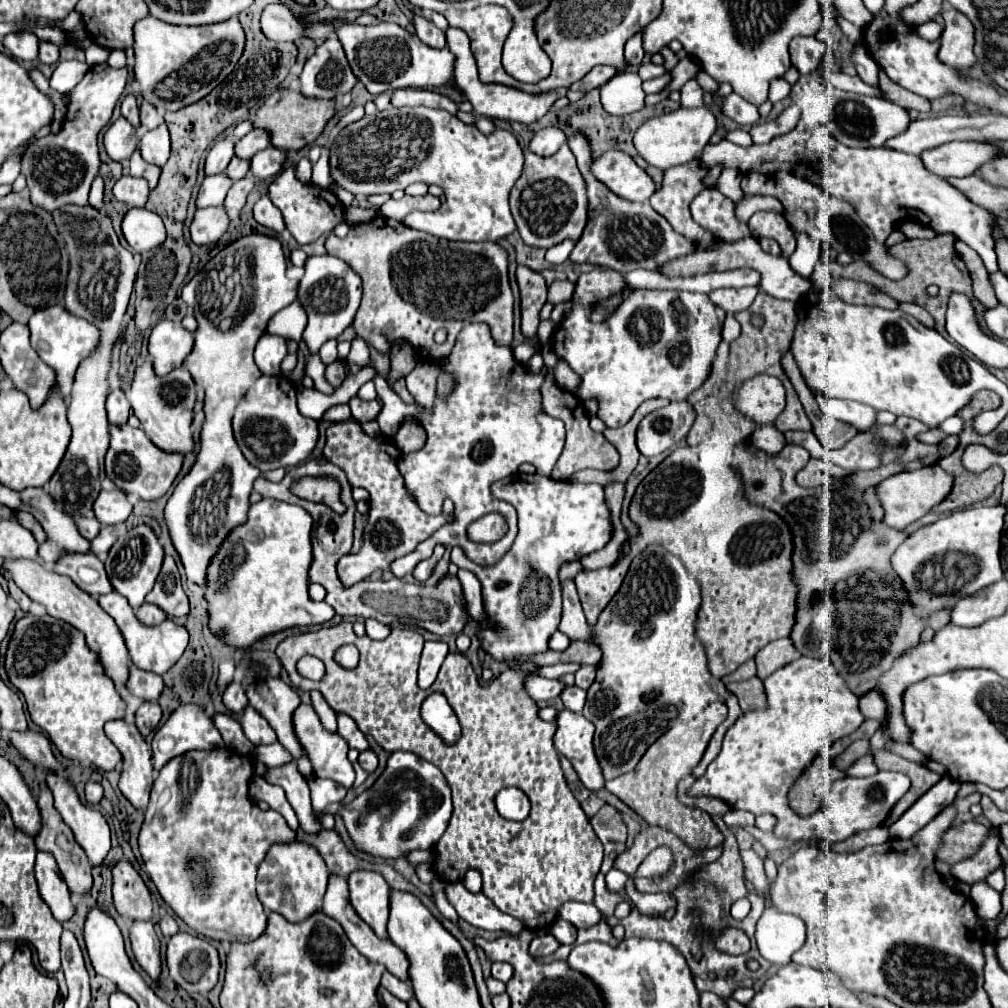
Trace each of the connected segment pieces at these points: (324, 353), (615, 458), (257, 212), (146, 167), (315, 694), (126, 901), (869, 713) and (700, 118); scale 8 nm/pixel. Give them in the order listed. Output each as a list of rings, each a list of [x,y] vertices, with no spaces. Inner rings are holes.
[[[336,339],[326,341],[326,343],[322,345],[322,349],[320,349],[320,359],[322,359],[324,365],[330,365],[330,363],[334,363],[334,361],[342,361],[342,359],[338,357],[338,351],[336,351]]]
[[[554,355],[552,361],[548,361],[548,373],[544,379],[544,411],[550,417],[556,417],[560,421],[564,421],[566,425],[566,445],[564,451],[556,463],[556,467],[552,469],[552,479],[568,479],[572,473],[580,471],[580,469],[597,469],[602,471],[612,471],[618,467],[620,463],[620,453],[612,445],[604,439],[602,433],[594,433],[588,425],[588,411],[584,407],[584,403],[580,401],[580,397],[574,397],[574,393],[564,391],[554,375],[554,367],[558,363],[558,357]]]
[[[262,195],[260,201],[254,205],[254,219],[260,225],[264,225],[276,233],[284,231],[284,219],[280,217],[280,211],[276,209],[276,205],[270,201],[268,195]]]
[[[138,144],[136,151],[134,151],[130,157],[128,173],[130,173],[130,175],[134,175],[134,177],[144,177],[144,179],[148,179],[150,189],[152,189],[152,187],[156,187],[156,181],[158,181],[158,177],[160,177],[161,168],[156,165],[146,163],[140,154]]]
[[[312,691],[310,695],[312,695],[312,707],[314,707],[314,711],[318,713],[320,721],[324,723],[324,729],[326,729],[328,733],[336,733],[336,713],[334,713],[334,711],[330,709],[330,705],[324,701],[324,697],[322,697],[320,691]]]
[[[122,859],[114,865],[112,875],[114,875],[112,895],[116,911],[130,921],[150,921],[152,897],[138,871],[126,859]]]
[[[868,691],[864,697],[859,698],[859,708],[864,719],[882,719],[884,717],[884,701],[880,693]]]
[[[680,107],[674,113],[666,113],[660,117],[648,119],[634,135],[634,147],[636,151],[658,169],[668,169],[680,163],[688,163],[694,157],[702,153],[708,139],[716,133],[716,115],[710,111],[710,107]]]

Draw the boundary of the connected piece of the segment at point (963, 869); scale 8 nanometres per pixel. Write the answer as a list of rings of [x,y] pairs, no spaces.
[[[990,831],[984,843],[980,845],[980,849],[972,857],[962,859],[950,867],[952,877],[958,879],[960,883],[972,883],[972,881],[986,879],[988,873],[992,873],[994,869],[1002,865],[1000,855],[998,855],[998,843],[1000,843],[998,835]]]

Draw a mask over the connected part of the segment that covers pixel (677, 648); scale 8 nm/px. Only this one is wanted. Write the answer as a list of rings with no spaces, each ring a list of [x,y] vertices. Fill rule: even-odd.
[[[646,553],[634,559],[630,565],[632,573],[624,577],[620,591],[600,613],[596,625],[588,625],[575,583],[570,580],[584,571],[582,563],[566,561],[558,571],[560,581],[564,583],[560,631],[572,641],[592,641],[596,645],[600,641],[602,659],[598,663],[596,681],[588,689],[582,715],[596,727],[594,753],[606,779],[630,773],[646,749],[664,735],[672,723],[692,719],[708,703],[718,699],[718,693],[712,689],[712,675],[706,665],[704,647],[694,635],[696,611],[700,607],[700,587],[680,563],[672,565],[670,559],[666,559],[666,565],[662,565],[664,569],[660,571],[664,587],[652,589],[652,581],[648,581],[636,565],[660,565],[660,561],[654,563],[654,559],[660,557]],[[636,713],[638,721],[620,721]]]

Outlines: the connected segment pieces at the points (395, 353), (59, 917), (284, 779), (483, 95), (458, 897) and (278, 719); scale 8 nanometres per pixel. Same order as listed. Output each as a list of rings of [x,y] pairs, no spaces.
[[[398,343],[390,353],[390,361],[392,361],[392,367],[390,367],[386,381],[388,381],[388,385],[394,385],[394,381],[406,377],[416,367],[418,357],[416,357],[416,353],[412,351],[410,345]]]
[[[38,853],[34,873],[36,873],[40,897],[50,907],[54,919],[60,923],[70,921],[74,915],[74,905],[70,903],[70,891],[60,877],[54,857],[48,853]]]
[[[288,763],[288,765],[278,767],[278,769],[268,769],[266,781],[274,783],[274,785],[280,785],[286,791],[286,799],[292,805],[292,809],[296,811],[298,821],[300,821],[300,829],[304,833],[318,835],[320,831],[324,831],[322,823],[316,819],[316,813],[312,809],[308,783],[300,775],[296,763]]]
[[[450,27],[446,31],[446,41],[448,41],[448,49],[456,55],[456,69],[454,69],[454,79],[456,83],[460,85],[464,97],[472,103],[474,107],[474,113],[478,115],[484,115],[488,119],[502,119],[502,121],[518,121],[518,123],[524,123],[524,125],[530,125],[534,121],[538,121],[540,117],[544,117],[548,113],[548,109],[552,107],[552,103],[558,99],[558,97],[566,96],[568,89],[552,89],[552,91],[546,91],[546,93],[524,93],[520,89],[514,87],[500,85],[500,83],[484,83],[480,81],[478,77],[478,67],[476,67],[476,59],[470,51],[470,39],[464,31],[460,29],[454,29]]]
[[[462,882],[448,883],[445,894],[450,905],[458,911],[458,915],[474,927],[480,927],[486,931],[506,931],[512,935],[518,935],[524,929],[520,921],[498,911],[492,905],[492,901],[482,893],[476,893],[476,895],[468,893],[468,889]]]
[[[262,679],[246,691],[250,705],[270,723],[276,731],[278,741],[298,759],[302,753],[296,735],[292,733],[292,713],[300,699],[296,691],[280,679]]]

